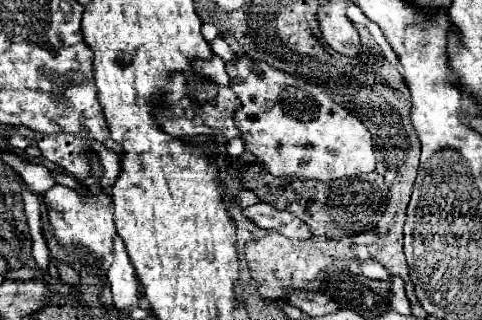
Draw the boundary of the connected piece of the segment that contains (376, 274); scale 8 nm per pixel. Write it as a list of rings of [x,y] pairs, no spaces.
[[[369,258],[359,262],[359,270],[365,278],[371,278],[371,280],[391,280],[391,272],[387,272],[387,268],[383,268],[379,262],[373,262]]]

